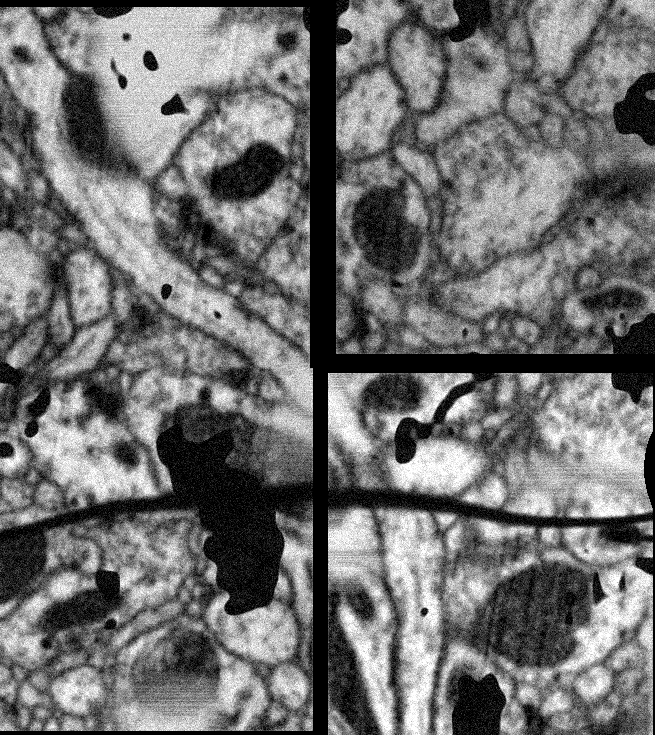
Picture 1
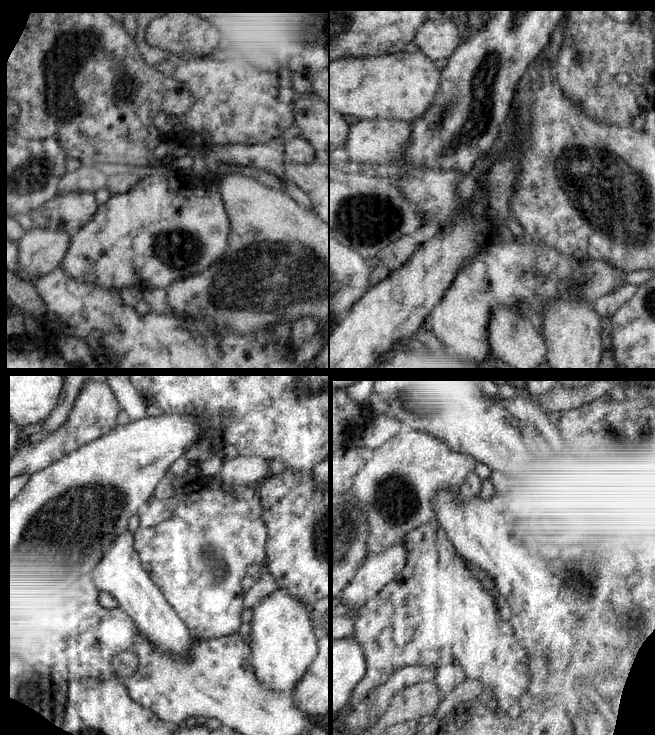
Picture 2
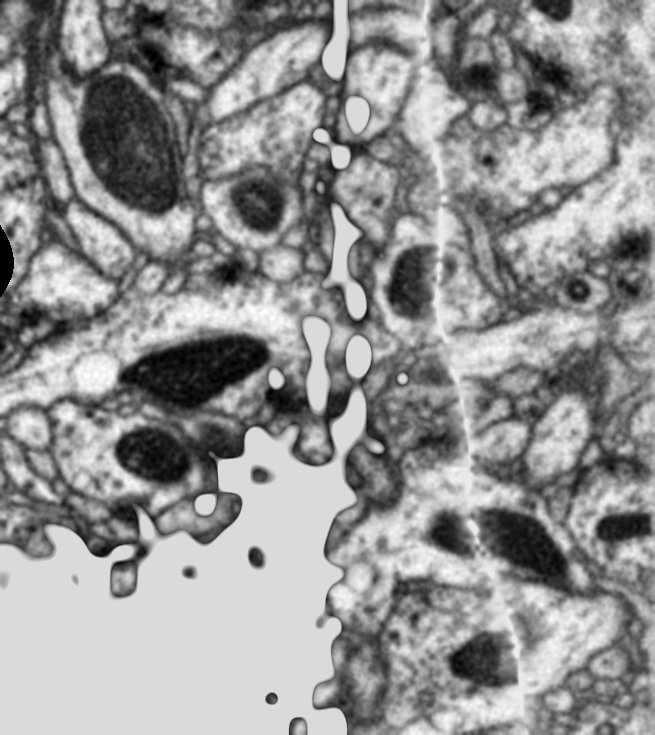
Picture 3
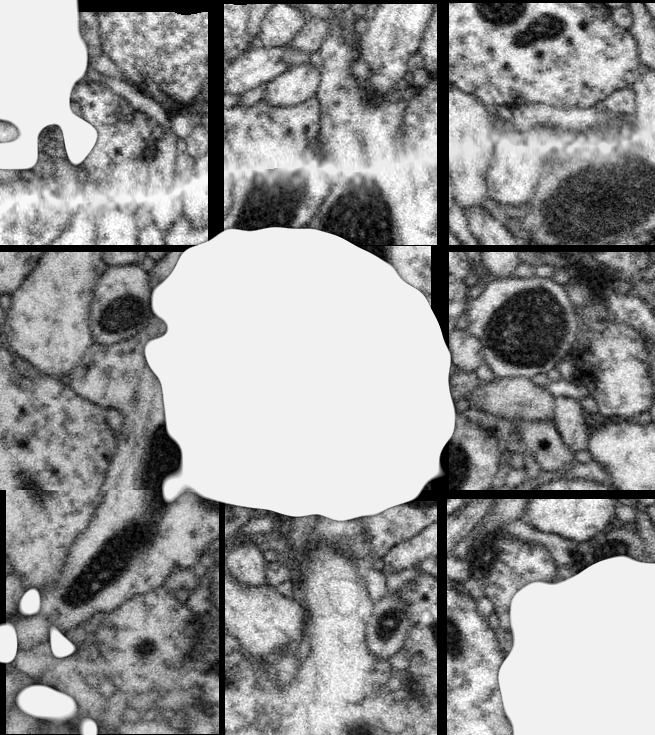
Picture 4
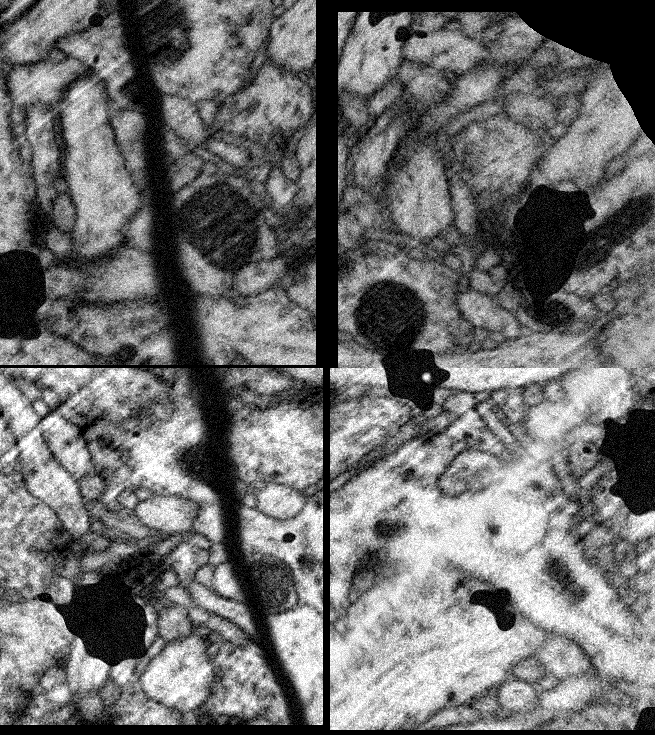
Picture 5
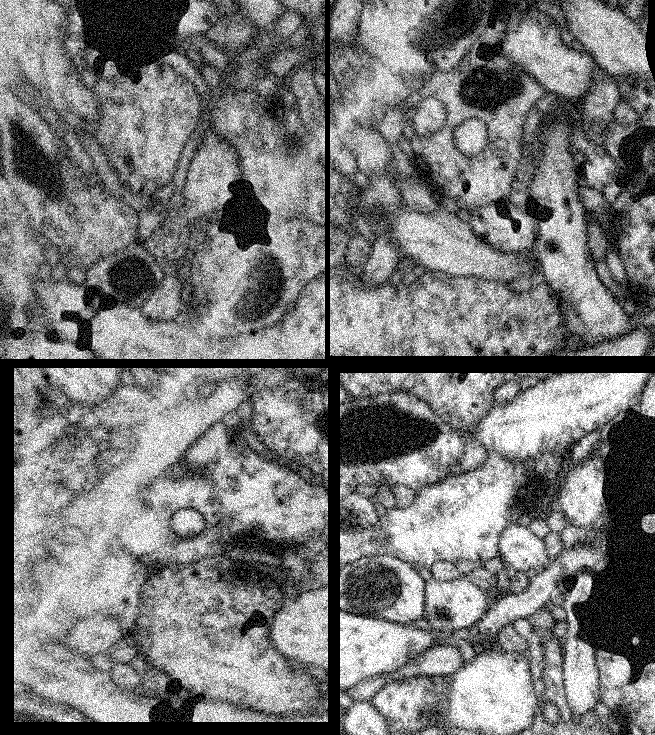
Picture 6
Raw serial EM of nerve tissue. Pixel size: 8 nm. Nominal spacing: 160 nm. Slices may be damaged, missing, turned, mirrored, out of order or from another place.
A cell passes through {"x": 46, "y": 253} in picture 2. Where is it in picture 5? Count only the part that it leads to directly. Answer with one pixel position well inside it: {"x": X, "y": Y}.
{"x": 68, "y": 447}

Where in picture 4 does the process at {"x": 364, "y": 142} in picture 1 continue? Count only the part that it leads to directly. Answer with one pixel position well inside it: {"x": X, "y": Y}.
{"x": 645, "y": 466}

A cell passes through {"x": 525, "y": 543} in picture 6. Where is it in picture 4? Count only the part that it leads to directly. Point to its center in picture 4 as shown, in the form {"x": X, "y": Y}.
{"x": 198, "y": 204}

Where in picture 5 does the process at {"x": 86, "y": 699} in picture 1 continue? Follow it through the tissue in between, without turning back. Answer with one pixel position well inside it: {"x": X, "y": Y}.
{"x": 183, "y": 677}

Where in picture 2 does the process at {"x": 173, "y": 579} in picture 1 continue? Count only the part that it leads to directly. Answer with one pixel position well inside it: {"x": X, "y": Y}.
{"x": 233, "y": 100}

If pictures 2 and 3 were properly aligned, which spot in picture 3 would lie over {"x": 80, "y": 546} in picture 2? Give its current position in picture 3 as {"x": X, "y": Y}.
{"x": 139, "y": 131}

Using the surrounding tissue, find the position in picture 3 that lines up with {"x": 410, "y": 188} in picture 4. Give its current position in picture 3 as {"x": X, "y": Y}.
{"x": 142, "y": 331}

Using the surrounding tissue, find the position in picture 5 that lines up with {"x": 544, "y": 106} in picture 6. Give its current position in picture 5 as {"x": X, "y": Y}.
{"x": 103, "y": 114}

